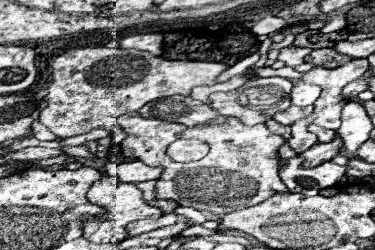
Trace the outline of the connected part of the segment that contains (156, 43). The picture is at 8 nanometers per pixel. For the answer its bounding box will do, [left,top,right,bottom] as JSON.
[120,34,162,54]

